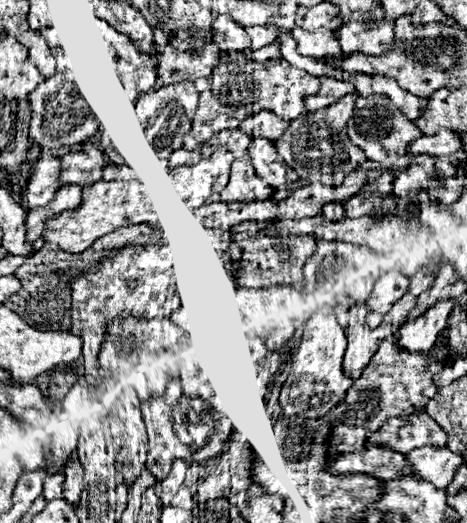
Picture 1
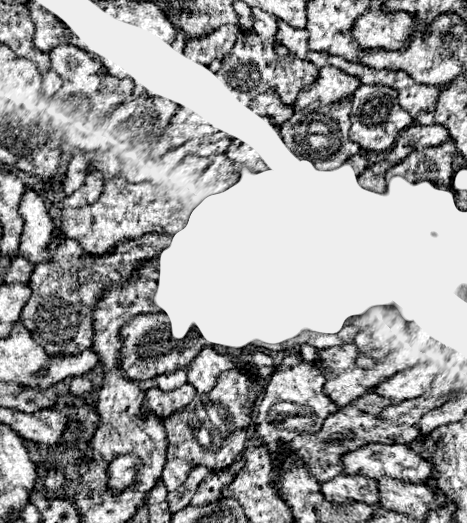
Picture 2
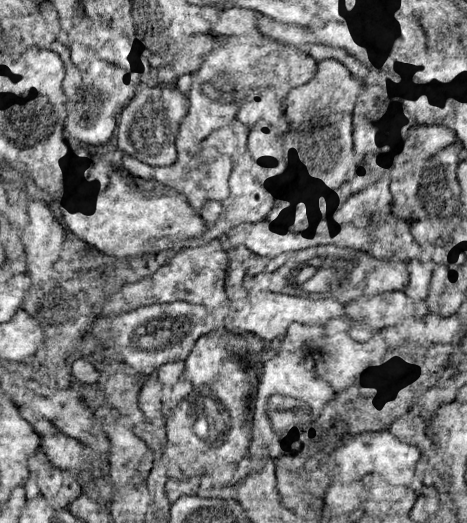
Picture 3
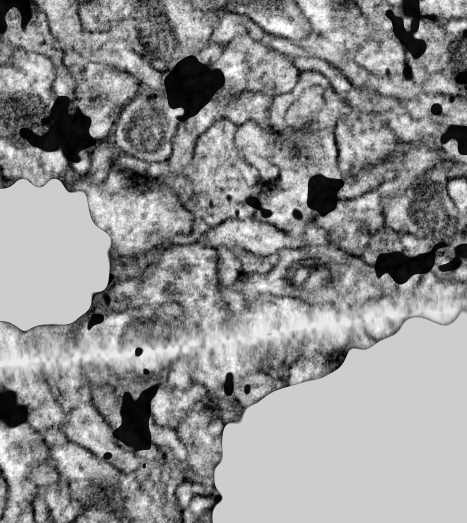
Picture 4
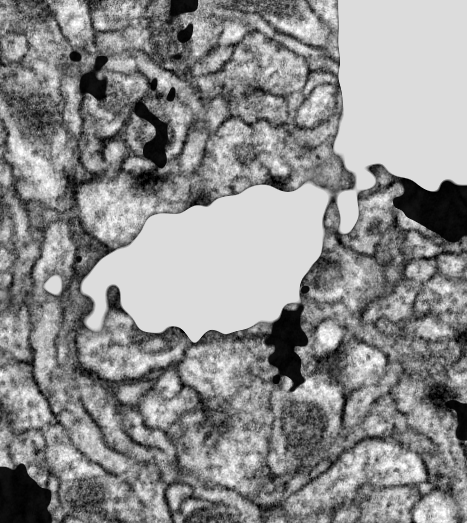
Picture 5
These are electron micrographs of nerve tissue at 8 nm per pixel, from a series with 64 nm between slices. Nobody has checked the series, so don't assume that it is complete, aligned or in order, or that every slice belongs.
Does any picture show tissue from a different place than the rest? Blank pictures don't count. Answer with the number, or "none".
none

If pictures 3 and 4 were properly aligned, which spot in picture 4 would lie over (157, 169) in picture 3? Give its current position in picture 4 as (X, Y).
(152, 164)

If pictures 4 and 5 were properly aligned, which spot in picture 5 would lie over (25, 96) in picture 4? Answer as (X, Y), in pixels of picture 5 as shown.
(35, 95)

